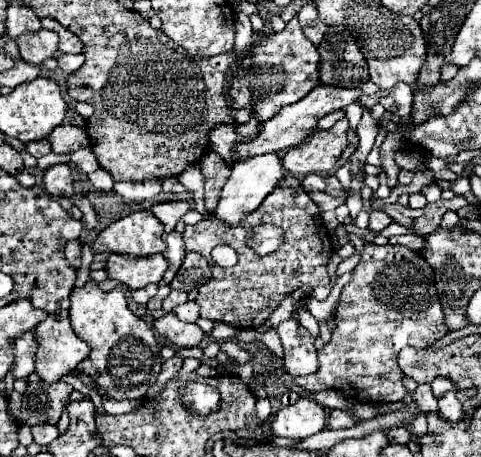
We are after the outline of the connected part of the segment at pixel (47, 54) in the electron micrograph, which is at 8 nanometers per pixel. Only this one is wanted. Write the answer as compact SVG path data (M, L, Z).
M36 30L36 32L26 32L16 40L20 56L28 64L42 64L46 58L56 58L58 56L58 34L52 30Z

